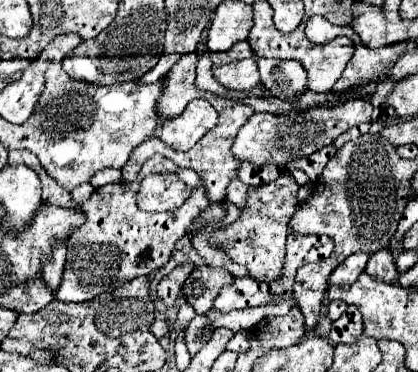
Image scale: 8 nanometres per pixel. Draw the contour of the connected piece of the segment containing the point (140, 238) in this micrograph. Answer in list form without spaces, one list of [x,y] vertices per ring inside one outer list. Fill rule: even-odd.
[[[154,155],[144,163],[136,181],[132,183],[120,181],[120,183],[94,189],[94,195],[90,197],[90,201],[82,205],[86,223],[68,237],[66,265],[64,265],[60,287],[56,289],[58,301],[74,301],[74,303],[90,301],[100,293],[118,289],[118,285],[138,275],[156,273],[156,269],[160,269],[170,259],[174,251],[174,243],[180,237],[184,237],[186,225],[190,225],[190,221],[208,205],[208,197],[190,195],[182,207],[174,209],[174,213],[172,211],[146,213],[138,209],[136,193],[142,177],[146,175],[144,171],[160,171],[160,169],[176,171],[178,165],[174,165],[174,161],[166,159],[164,155]],[[94,241],[98,241],[98,245],[104,245],[104,247],[88,247],[88,245],[94,245]]]

